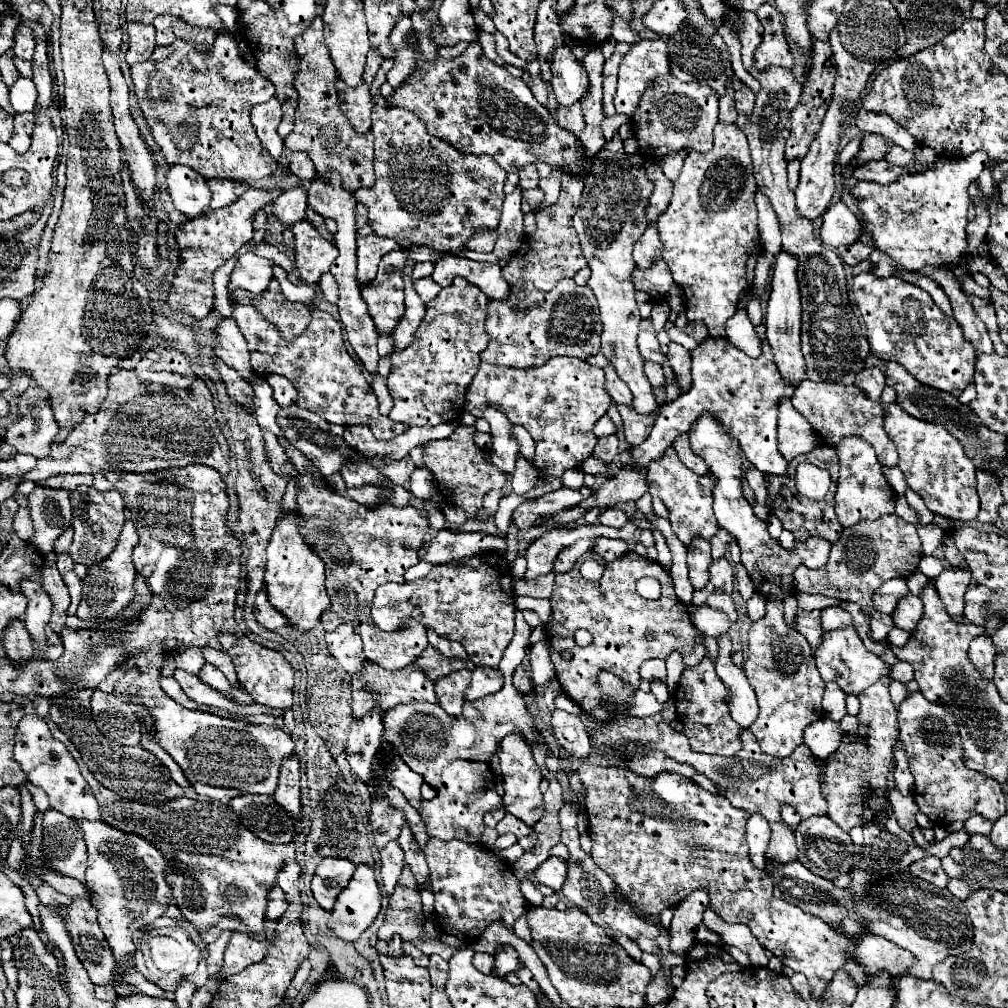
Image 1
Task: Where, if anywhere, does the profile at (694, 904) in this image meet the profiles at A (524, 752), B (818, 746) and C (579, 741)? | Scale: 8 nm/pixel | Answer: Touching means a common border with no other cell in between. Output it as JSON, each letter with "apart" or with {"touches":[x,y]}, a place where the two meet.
{"A":"apart","B":"apart","C":"apart"}

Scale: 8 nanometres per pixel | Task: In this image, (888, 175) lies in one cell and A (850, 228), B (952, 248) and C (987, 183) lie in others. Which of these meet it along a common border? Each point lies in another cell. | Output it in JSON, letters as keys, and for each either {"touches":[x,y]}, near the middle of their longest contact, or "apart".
{"A":"apart","B":{"touches":[881,183]},"C":"apart"}

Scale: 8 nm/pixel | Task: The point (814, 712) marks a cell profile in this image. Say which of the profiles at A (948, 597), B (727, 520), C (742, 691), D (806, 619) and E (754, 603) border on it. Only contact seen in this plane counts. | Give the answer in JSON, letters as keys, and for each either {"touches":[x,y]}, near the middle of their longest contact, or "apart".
{"A":"apart","B":{"touches":[775,598]},"C":{"touches":[754,693]},"D":{"touches":[804,637]},"E":{"touches":[764,613]}}

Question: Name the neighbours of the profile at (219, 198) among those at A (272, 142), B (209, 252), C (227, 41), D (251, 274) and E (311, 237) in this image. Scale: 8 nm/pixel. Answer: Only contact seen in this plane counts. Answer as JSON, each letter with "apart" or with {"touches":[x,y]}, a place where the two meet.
{"A":"apart","B":{"touches":[232,202]},"C":{"touches":[227,177]},"D":"apart","E":"apart"}

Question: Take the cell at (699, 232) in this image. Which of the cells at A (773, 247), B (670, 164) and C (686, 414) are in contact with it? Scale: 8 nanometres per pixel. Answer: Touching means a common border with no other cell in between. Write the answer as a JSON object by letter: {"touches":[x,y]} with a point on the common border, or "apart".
{"A":{"touches":[757,219]},"B":{"touches":[681,166]},"C":{"touches":[717,337]}}

